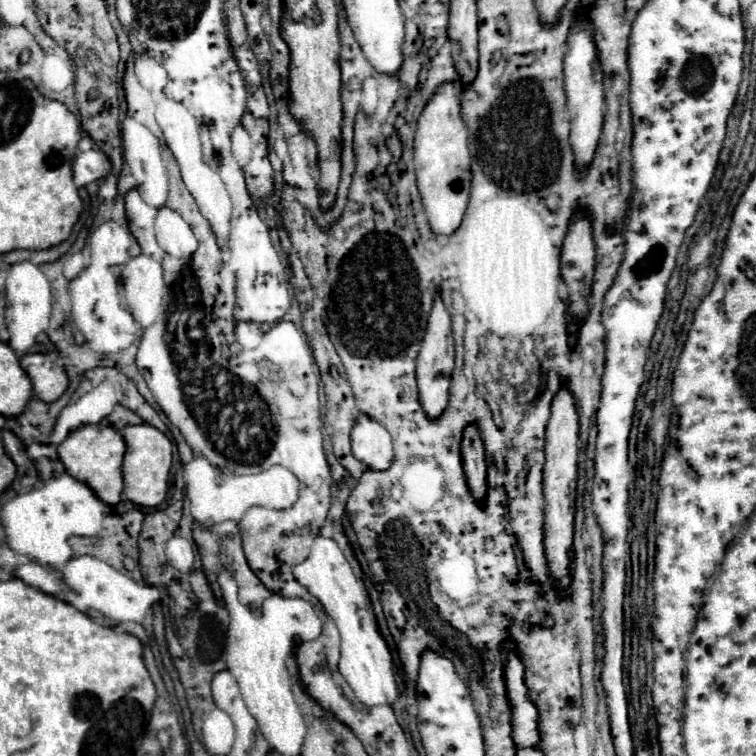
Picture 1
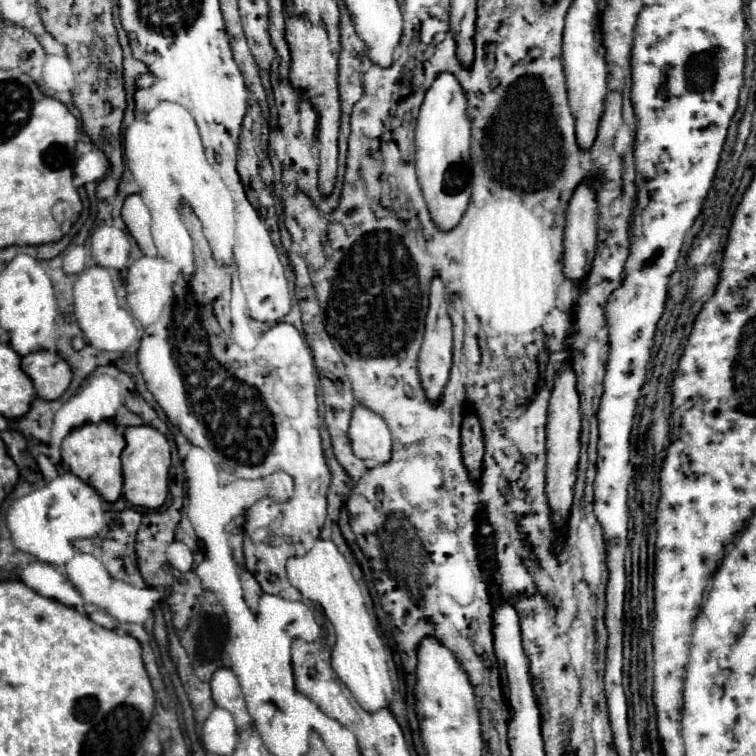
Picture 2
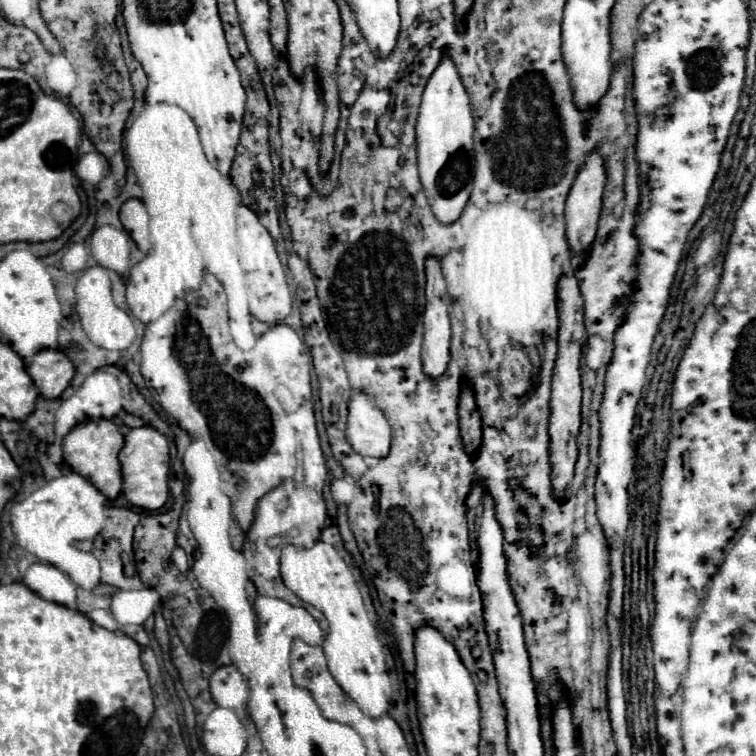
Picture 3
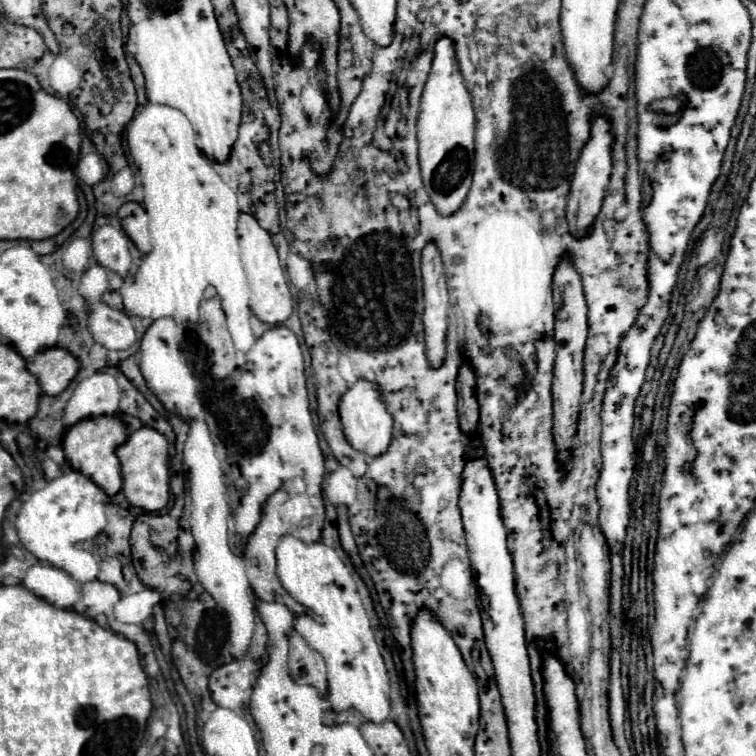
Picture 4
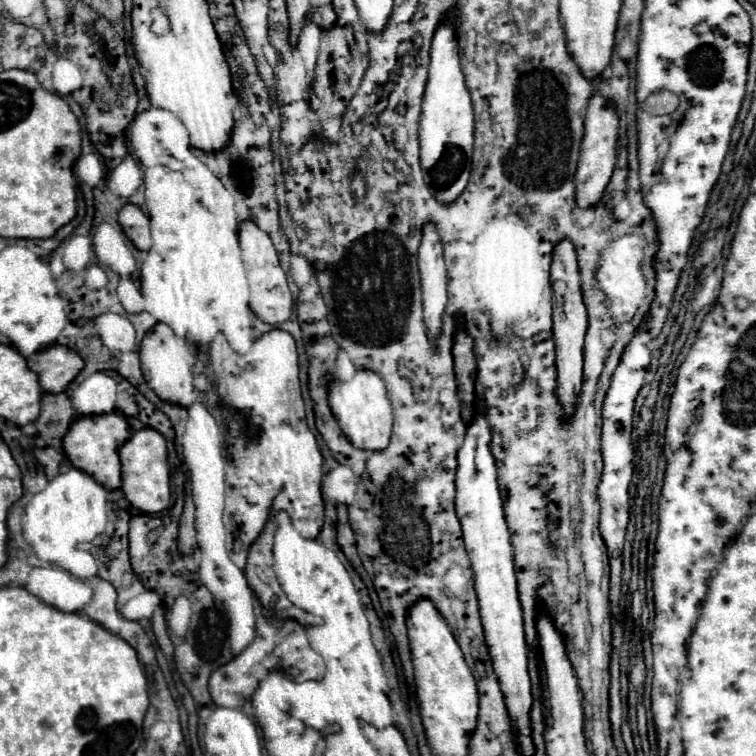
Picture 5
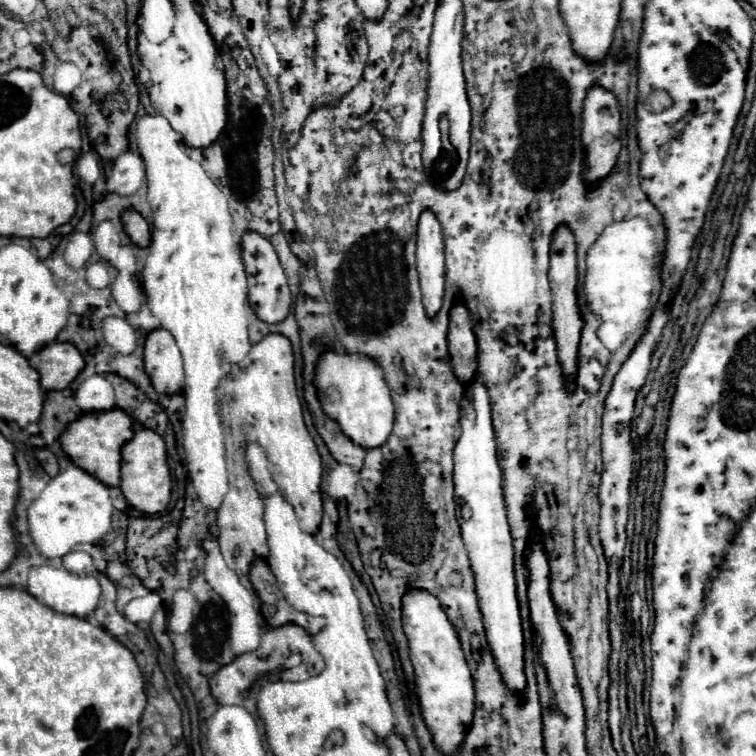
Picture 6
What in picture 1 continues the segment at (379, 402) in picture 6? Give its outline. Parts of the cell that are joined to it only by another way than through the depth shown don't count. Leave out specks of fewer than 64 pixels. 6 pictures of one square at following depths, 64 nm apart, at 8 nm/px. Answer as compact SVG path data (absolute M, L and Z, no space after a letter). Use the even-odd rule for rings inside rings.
M366 414L356 418L350 432L352 454L372 470L386 470L392 464L392 440L388 430Z

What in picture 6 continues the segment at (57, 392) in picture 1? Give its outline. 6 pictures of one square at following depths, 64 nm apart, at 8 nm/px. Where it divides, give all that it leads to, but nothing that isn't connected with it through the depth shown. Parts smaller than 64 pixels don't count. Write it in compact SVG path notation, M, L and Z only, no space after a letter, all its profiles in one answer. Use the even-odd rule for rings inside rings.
M54 342L30 356L30 366L38 370L46 390L64 390L84 368L84 358L74 344Z

